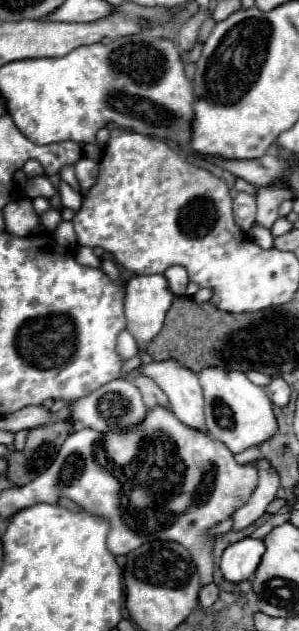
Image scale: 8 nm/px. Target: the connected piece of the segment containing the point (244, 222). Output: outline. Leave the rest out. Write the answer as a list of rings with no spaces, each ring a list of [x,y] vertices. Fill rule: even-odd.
[[[241,191],[233,193],[233,213],[235,213],[235,223],[243,231],[249,231],[249,227],[255,221],[255,197]]]

